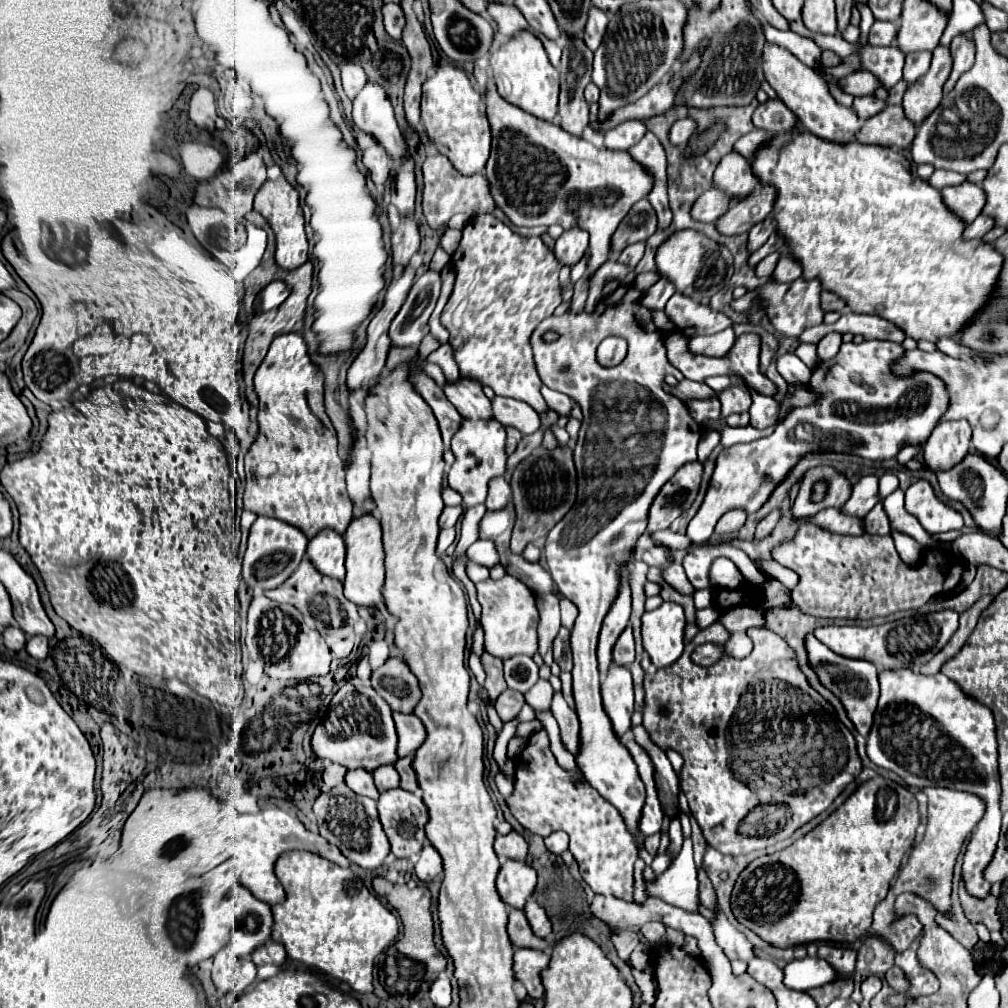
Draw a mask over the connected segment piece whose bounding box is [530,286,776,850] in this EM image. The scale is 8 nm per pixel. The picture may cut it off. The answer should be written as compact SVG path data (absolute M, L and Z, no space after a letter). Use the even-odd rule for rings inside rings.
M620 286L612 294L602 296L594 312L582 310L576 314L570 310L562 316L550 316L542 320L530 338L534 362L542 382L548 388L572 398L572 402L576 402L584 414L580 436L574 448L578 498L566 518L562 518L550 530L544 546L552 580L560 588L562 596L574 602L580 610L572 628L572 690L576 700L576 714L580 720L580 750L576 754L576 764L584 772L586 780L598 790L598 794L602 794L602 798L606 798L618 812L622 812L628 830L636 838L638 850L644 846L644 834L638 830L638 822L642 818L646 792L628 748L614 734L610 720L602 708L596 642L602 620L620 590L620 568L634 562L634 548L638 538L646 532L648 510L658 490L674 476L680 466L696 460L696 446L702 430L690 416L666 416L666 410L675 410L675 415L679 412L689 413L686 413L688 410L680 398L662 388L664 378L672 375L681 381L686 376L688 380L704 382L708 376L728 374L748 382L760 394L776 394L776 386L764 374L760 374L760 338L756 334L742 334L730 354L724 358L696 356L686 348L688 338L678 332L666 336L664 346L662 332L654 326L652 318L648 320L648 308L642 306L640 300L642 290L634 286ZM548 330L556 330L560 334L560 338L552 344L542 340L542 334ZM598 430L608 434L602 438L604 446L626 446L620 462L646 462L646 466L640 470L620 470L606 464L596 466L596 446L600 446Z

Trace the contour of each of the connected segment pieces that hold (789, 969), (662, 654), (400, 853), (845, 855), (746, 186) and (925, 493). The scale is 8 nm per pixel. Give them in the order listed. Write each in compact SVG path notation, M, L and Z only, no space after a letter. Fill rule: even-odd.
M818 956L816 958L802 958L802 960L794 960L790 964L786 964L786 974L784 974L784 984L792 990L800 990L800 992L806 992L810 988L816 988L816 986L824 986L828 982L834 982L836 980L836 972L834 968L820 960Z
M664 602L660 608L656 608L652 612L644 612L644 616L642 616L644 650L650 654L652 664L656 668L666 668L680 658L680 654L684 650L684 626L686 626L684 610L682 610L682 606L678 606L674 602Z
M402 788L382 792L378 812L390 842L390 852L396 858L410 858L422 850L426 840L424 826L428 822L428 810L418 796Z
M876 776L792 846L750 862L736 880L732 912L740 924L778 948L812 942L852 944L870 928L872 912L886 898L918 824L914 794Z
M730 152L720 160L714 172L714 184L734 198L744 198L760 182L758 178L754 180L754 174L750 174L750 160L742 158L742 154L738 152Z
M920 479L905 491L904 506L928 532L950 532L964 526L962 514L936 498L930 482Z

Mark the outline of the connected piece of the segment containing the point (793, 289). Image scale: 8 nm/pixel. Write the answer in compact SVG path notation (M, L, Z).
M798 278L798 280L790 282L790 284L778 284L778 282L776 284L766 284L756 292L748 292L742 298L732 300L730 308L736 310L736 312L746 312L754 298L762 298L766 302L768 318L770 318L772 326L776 328L776 332L780 332L784 336L790 336L790 338L798 338L806 328L818 326L824 320L824 310L820 306L820 292L822 292L822 286L820 286L818 278L816 280Z

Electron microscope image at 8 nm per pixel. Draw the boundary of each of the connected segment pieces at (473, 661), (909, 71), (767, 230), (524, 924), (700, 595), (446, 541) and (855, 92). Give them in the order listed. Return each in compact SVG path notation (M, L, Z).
M470 654L470 660L468 660L468 664L470 664L470 670L472 670L472 674L476 676L478 684L484 684L486 672L484 672L484 666L482 666L482 660L480 660L480 656L478 656L478 654Z
M932 52L908 54L906 64L904 64L904 80L908 80L912 84L920 76L924 76L928 72L928 68L930 68L930 60L932 60Z
M766 218L766 220L762 220L762 222L758 222L752 230L750 230L750 238L748 238L748 250L750 252L754 252L754 250L758 250L766 240L768 240L768 236L774 232L774 218Z
M510 910L510 920L508 920L508 934L514 946L518 948L538 948L538 950L550 950L550 942L544 938L538 938L532 930L530 924L524 916L522 910Z
M714 588L696 590L696 592L694 592L694 606L696 606L696 610L712 606L712 604L714 604L714 596L716 596L716 590L714 590Z
M455 528L442 529L439 533L436 552L440 555L440 552L445 552L447 548L453 543L456 537Z
M860 70L852 76L846 76L840 80L840 86L852 94L852 96L870 96L874 94L882 84L878 82L878 78L874 78L874 74L870 74L868 70Z

